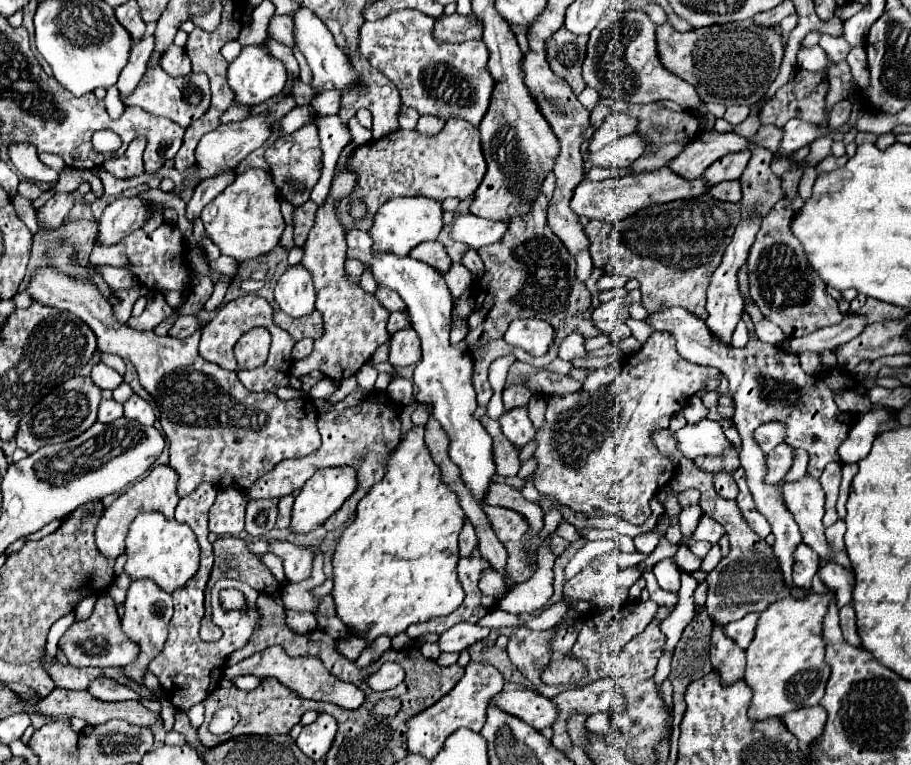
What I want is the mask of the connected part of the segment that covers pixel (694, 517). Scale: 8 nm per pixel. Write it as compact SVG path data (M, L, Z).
M699 503L683 508L679 517L681 530L688 529L688 523L698 523L702 515L703 515L703 511Z

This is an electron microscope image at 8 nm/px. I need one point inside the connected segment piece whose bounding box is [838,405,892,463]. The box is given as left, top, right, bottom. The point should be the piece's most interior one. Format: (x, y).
(857, 446)

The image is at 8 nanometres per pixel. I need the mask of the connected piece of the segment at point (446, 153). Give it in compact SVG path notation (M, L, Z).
M460 119L446 121L444 129L434 137L422 135L418 131L398 129L396 133L388 133L382 139L370 139L366 145L354 149L354 153L346 163L346 169L356 175L356 187L354 193L350 195L360 197L368 207L366 219L354 221L348 215L350 199L342 197L338 201L336 217L340 225L346 227L346 235L354 229L354 225L358 225L364 233L368 233L374 223L376 211L392 197L426 195L426 197L440 197L440 201L444 201L446 197L466 199L478 189L486 171L478 127Z

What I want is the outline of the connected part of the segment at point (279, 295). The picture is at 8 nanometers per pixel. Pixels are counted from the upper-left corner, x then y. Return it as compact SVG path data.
M302 265L290 267L276 283L276 303L290 317L306 317L314 311L314 285Z

